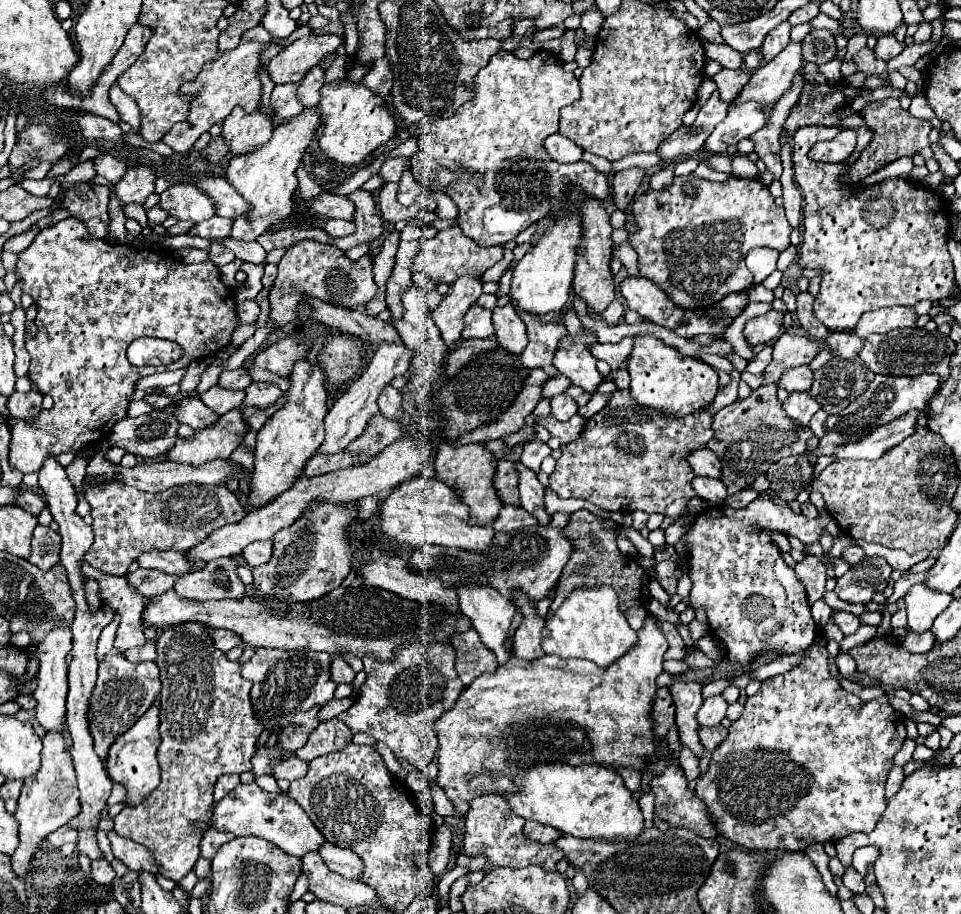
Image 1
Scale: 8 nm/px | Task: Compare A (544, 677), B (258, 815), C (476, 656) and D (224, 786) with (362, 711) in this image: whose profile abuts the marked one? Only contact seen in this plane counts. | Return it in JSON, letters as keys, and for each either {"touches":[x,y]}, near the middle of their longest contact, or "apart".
{"A":{"touches":[440,718]},"B":"apart","C":{"touches":[454,665]},"D":"apart"}

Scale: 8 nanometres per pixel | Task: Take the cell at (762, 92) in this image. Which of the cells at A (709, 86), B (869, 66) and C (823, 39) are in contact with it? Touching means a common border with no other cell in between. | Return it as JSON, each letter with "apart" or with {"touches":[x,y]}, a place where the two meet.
{"A":"apart","B":"apart","C":{"touches":[802,50]}}

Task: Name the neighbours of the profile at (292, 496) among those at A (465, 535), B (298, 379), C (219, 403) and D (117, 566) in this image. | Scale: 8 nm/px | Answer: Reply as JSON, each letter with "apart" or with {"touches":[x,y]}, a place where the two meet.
{"A":{"touches":[401,483]},"B":{"touches":[277,497]},"C":"apart","D":{"touches":[216,530]}}

